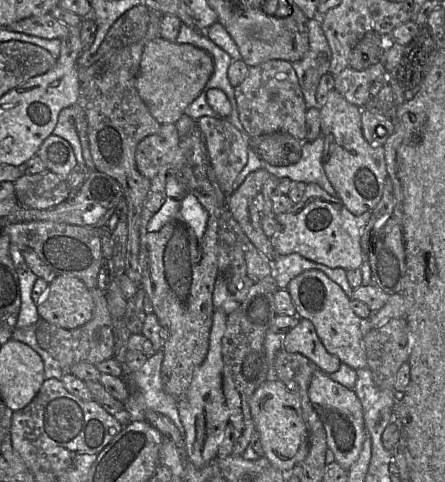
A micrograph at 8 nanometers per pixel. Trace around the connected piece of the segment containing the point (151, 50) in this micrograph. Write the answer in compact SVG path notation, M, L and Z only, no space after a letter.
M158 37L144 46L136 89L151 115L160 124L175 124L185 113L185 109L201 94L213 70L213 58L207 51L191 44Z

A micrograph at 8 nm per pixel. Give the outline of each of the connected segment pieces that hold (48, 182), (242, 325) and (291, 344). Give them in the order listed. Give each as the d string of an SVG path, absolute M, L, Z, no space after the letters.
M24 174L14 183L15 196L23 208L45 210L59 205L71 196L71 190L56 174Z
M273 276L254 281L246 298L227 317L222 337L222 389L228 408L229 422L235 429L235 445L231 455L242 456L255 431L249 400L255 390L266 381L268 373L264 340L276 317L274 296L278 286Z
M299 319L299 323L283 337L282 348L288 353L299 353L327 375L340 368L341 361L330 354L319 339L315 327L307 319Z

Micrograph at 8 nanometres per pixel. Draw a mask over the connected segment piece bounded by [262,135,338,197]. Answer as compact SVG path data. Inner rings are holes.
M320 135L313 141L303 141L300 160L290 166L272 166L262 160L262 168L275 178L288 178L306 185L315 183L332 197L338 197L323 169L324 139Z

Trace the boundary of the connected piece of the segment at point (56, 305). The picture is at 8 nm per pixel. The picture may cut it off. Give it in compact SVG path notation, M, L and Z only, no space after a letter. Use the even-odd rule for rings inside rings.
M58 275L37 305L40 321L64 329L75 329L88 323L93 316L91 291L78 278Z

